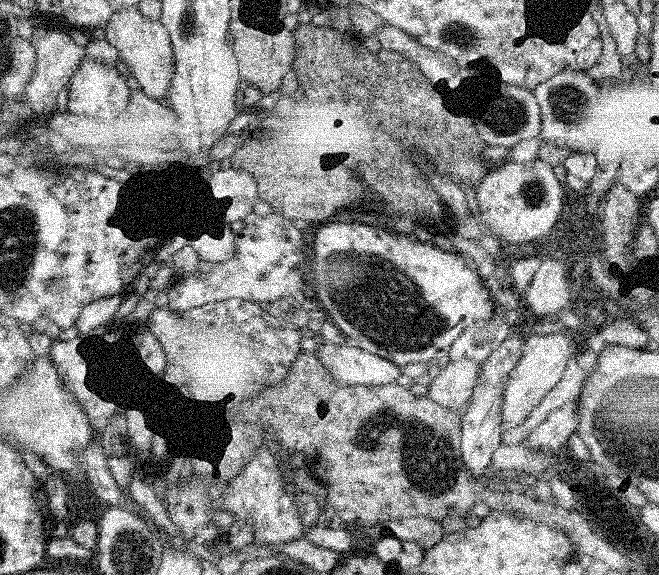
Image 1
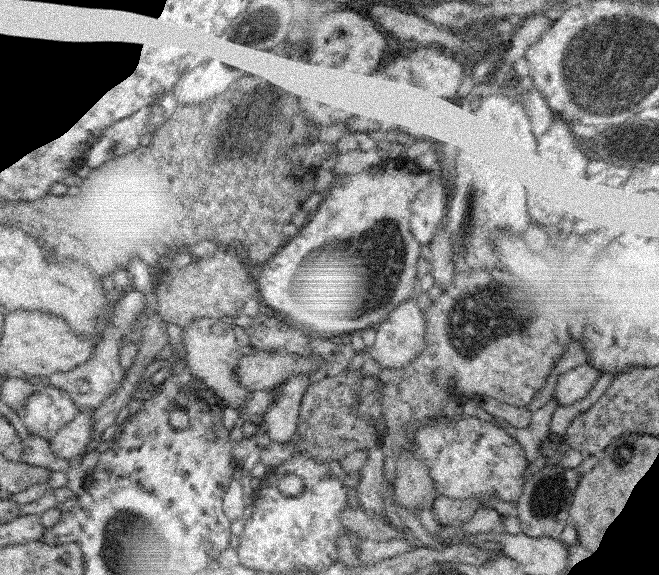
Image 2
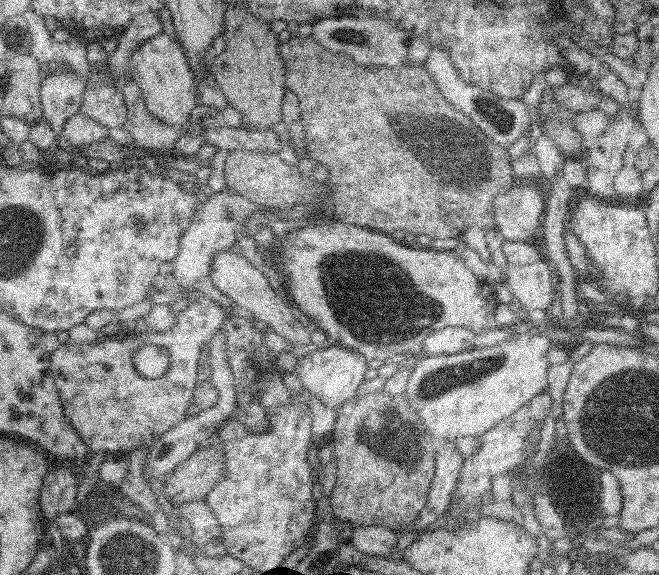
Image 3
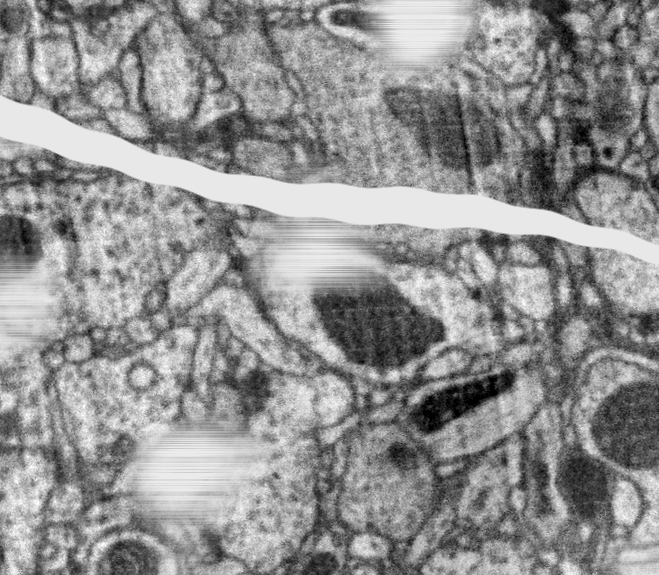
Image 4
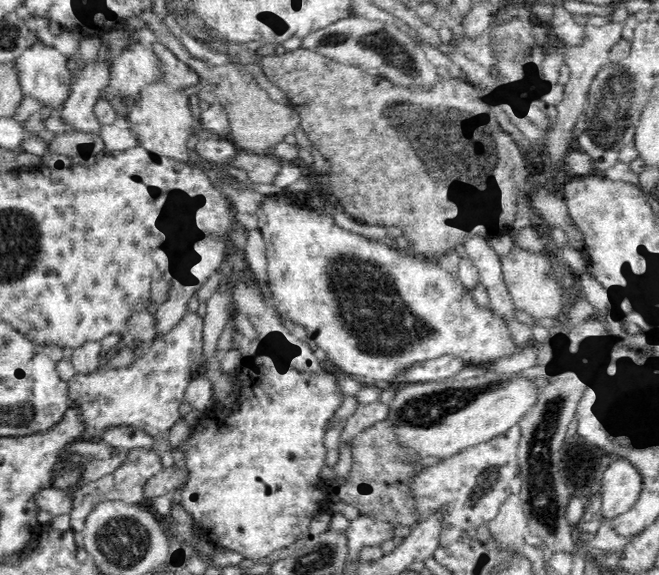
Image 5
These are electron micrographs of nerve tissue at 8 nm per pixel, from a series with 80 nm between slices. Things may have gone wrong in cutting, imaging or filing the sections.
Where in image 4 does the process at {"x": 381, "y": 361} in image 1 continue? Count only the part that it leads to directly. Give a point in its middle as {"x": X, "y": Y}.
{"x": 262, "y": 499}

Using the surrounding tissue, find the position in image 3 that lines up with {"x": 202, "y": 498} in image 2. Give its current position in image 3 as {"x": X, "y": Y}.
{"x": 85, "y": 284}

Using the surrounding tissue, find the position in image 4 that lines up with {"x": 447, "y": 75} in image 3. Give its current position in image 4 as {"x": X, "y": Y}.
{"x": 456, "y": 60}

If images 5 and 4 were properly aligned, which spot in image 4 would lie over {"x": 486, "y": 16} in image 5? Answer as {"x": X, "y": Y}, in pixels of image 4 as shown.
{"x": 486, "y": 6}

